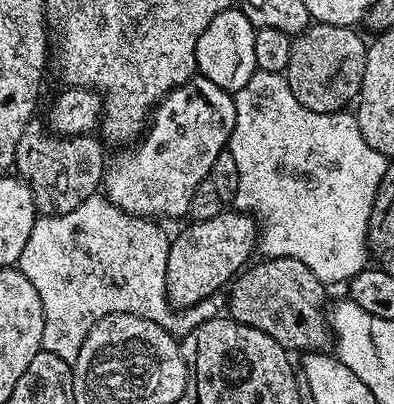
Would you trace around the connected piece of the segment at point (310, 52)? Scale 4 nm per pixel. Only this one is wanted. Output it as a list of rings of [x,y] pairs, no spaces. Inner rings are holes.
[[[320,23],[312,25],[294,40],[293,50],[291,52],[291,65],[289,68],[289,82],[293,93],[297,97],[297,101],[301,101],[301,105],[305,105],[305,109],[313,109],[317,113],[333,113],[334,111],[342,111],[350,108],[350,103],[354,104],[358,100],[363,90],[363,78],[365,77],[365,69],[367,68],[367,53],[369,50],[368,40],[363,40],[358,35],[358,30],[355,27],[342,27],[341,25],[329,25],[328,23]]]

